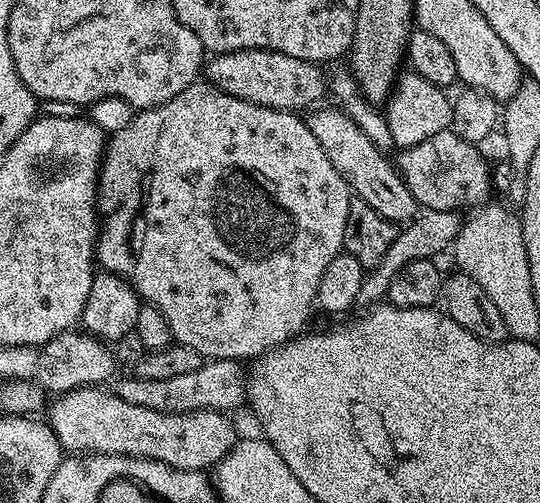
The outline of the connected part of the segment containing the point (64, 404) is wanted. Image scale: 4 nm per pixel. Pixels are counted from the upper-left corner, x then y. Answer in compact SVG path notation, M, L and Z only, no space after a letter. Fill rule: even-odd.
M100 386L73 388L57 395L53 404L51 401L46 420L65 453L134 456L157 460L183 472L199 472L218 465L238 441L235 426L223 412L159 412L122 402L115 391L103 390Z

